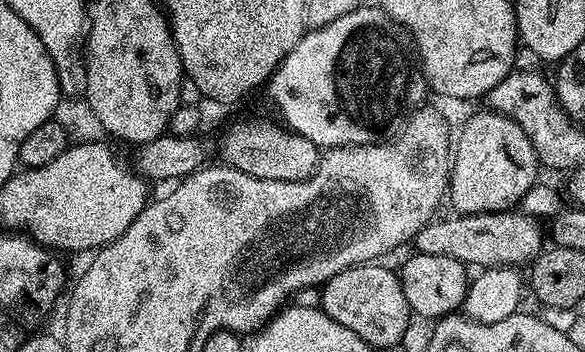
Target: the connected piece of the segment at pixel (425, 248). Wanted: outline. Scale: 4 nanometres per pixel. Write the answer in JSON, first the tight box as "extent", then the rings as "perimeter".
{"extent":[415,212,546,268],"perimeter":[[[489,212],[452,217],[456,218],[440,216],[425,224],[416,233],[415,253],[426,256],[450,256],[469,268],[490,266],[520,268],[523,267],[523,262],[525,264],[535,262],[540,251],[546,246],[545,231],[544,234],[540,231],[541,223],[519,212]]]}

